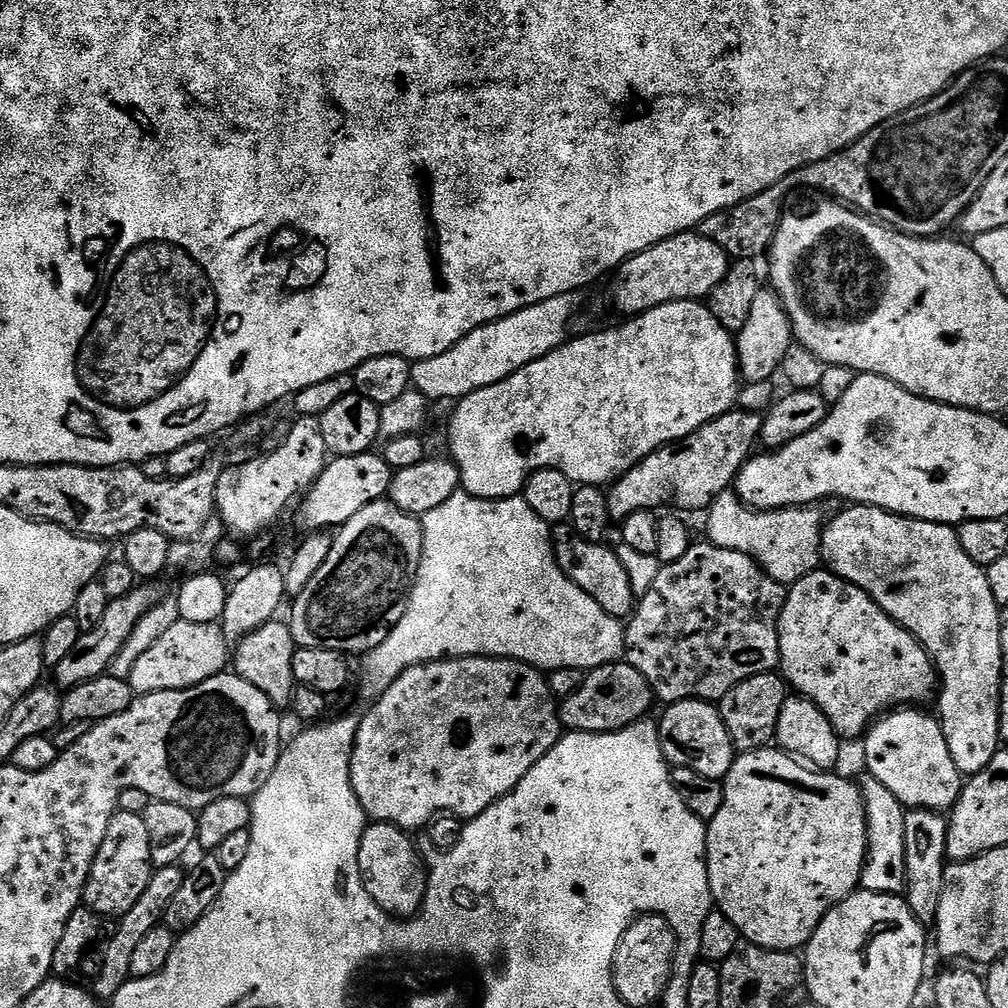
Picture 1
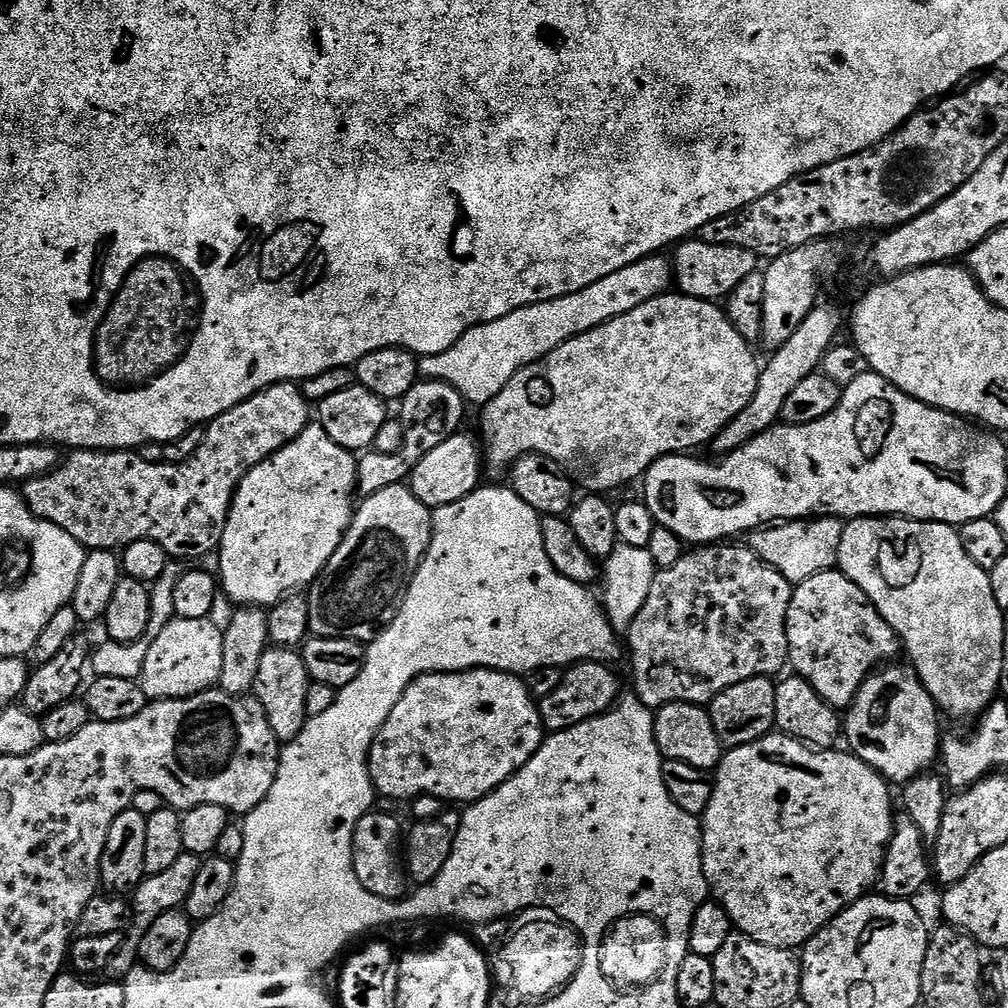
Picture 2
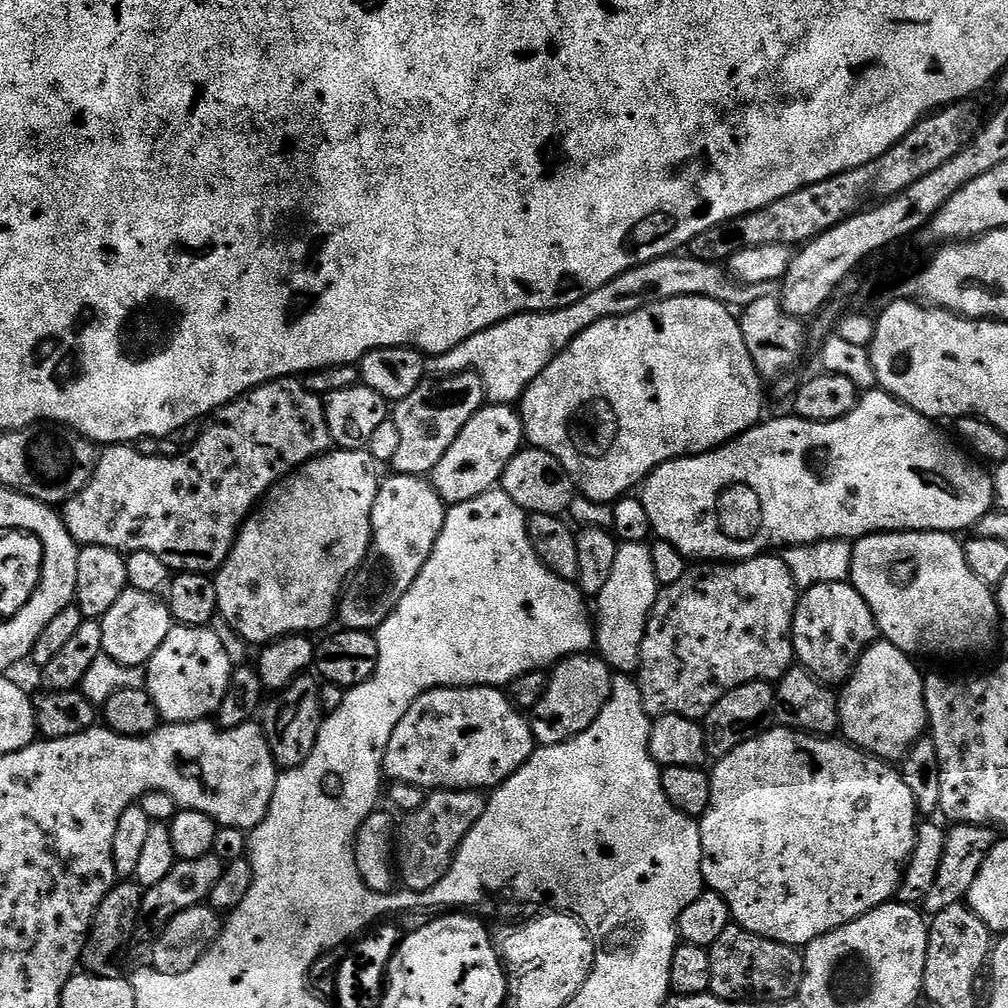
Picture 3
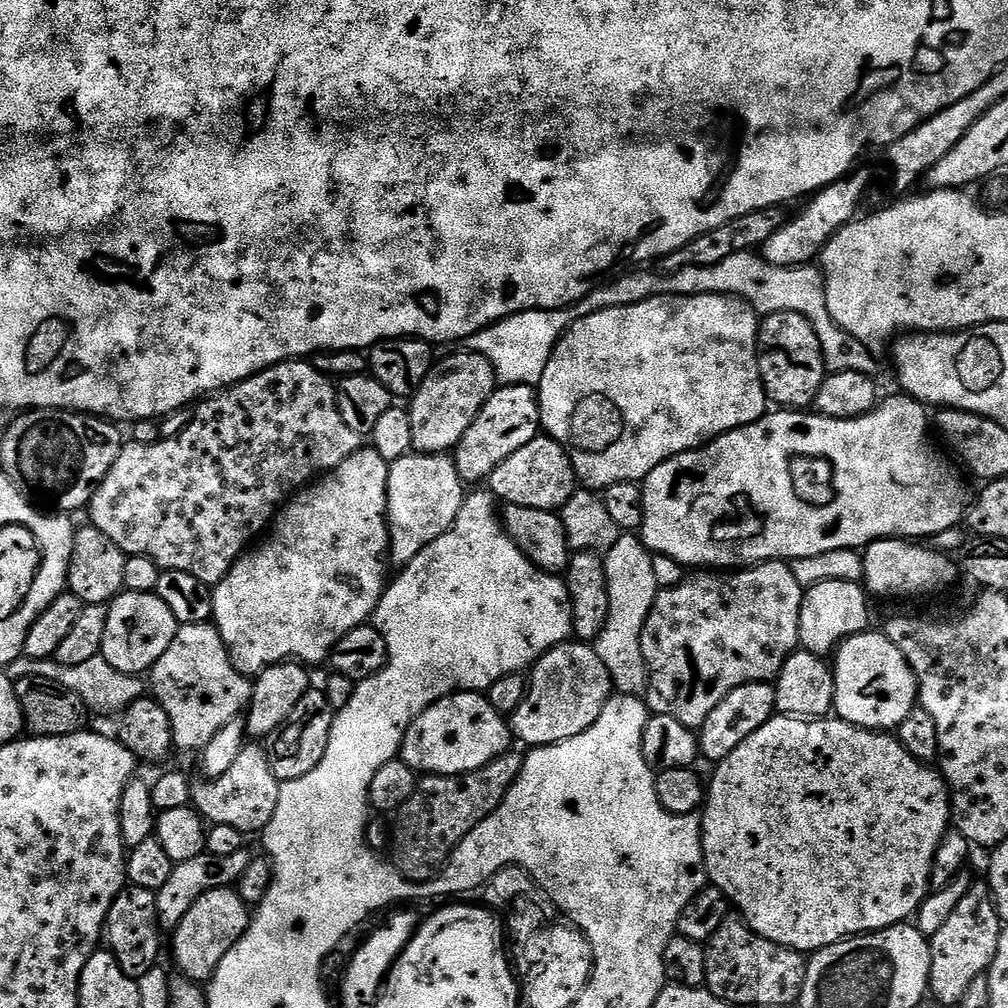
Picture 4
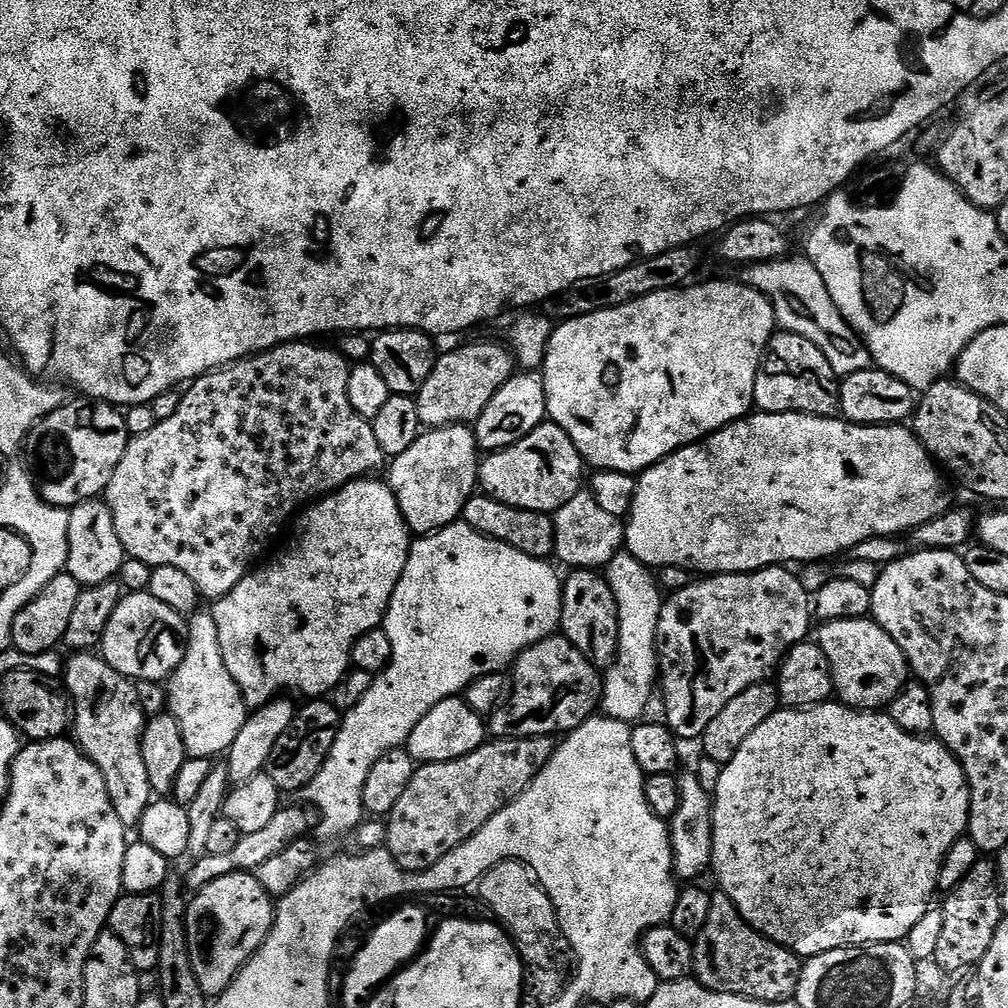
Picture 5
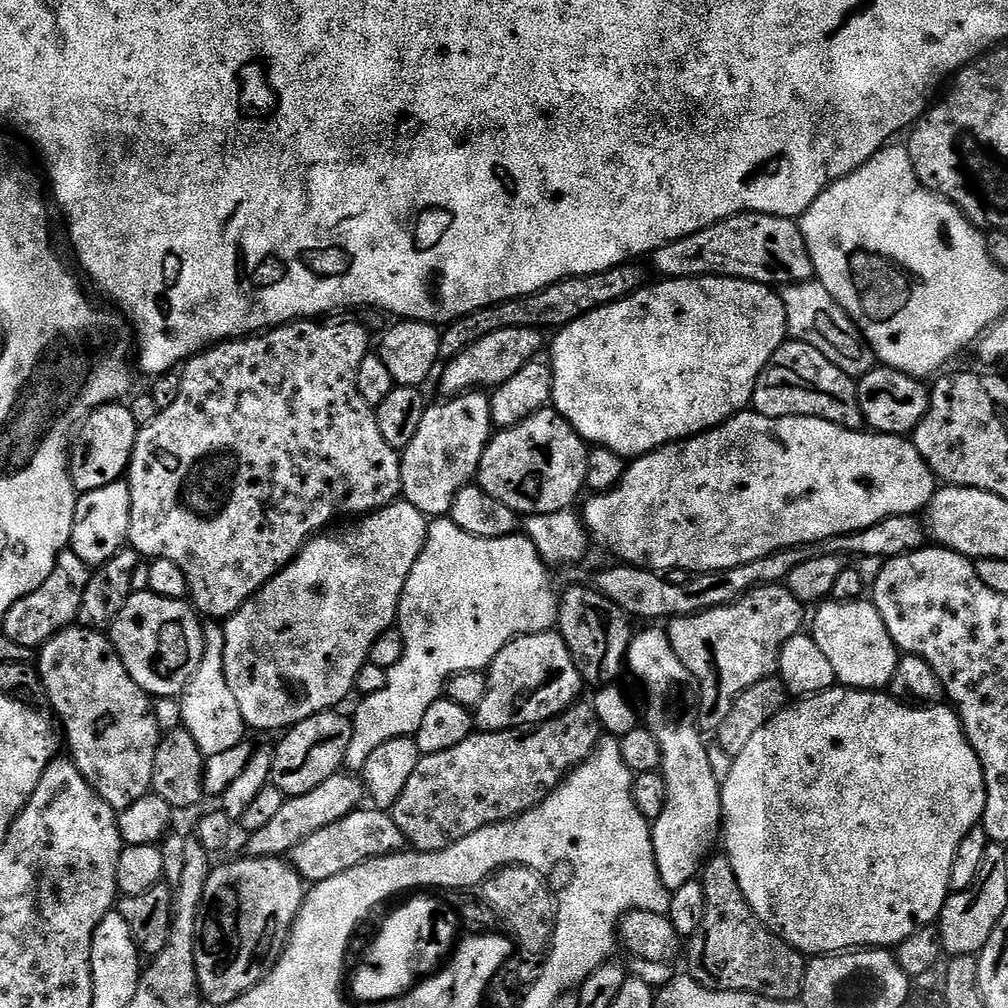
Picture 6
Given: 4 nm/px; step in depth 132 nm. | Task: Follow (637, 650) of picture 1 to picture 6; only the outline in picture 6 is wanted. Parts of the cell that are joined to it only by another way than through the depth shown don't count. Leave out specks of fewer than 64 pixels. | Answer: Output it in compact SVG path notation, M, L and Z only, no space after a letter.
M767 584L750 590L732 604L711 608L693 616L674 616L667 621L670 645L684 663L689 677L700 687L694 727L701 734L715 733L730 714L730 706L754 682L777 675L782 646L806 624L806 608L783 584Z

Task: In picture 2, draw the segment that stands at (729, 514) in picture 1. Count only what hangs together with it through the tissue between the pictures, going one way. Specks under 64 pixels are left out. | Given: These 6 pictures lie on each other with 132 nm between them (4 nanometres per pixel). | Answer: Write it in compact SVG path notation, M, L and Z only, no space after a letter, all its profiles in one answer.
M834 516L790 520L751 533L746 544L758 554L758 558L762 558L762 562L774 566L782 578L795 586L806 578L814 578L814 574L831 572L837 567L838 546L842 543L844 525L843 519Z

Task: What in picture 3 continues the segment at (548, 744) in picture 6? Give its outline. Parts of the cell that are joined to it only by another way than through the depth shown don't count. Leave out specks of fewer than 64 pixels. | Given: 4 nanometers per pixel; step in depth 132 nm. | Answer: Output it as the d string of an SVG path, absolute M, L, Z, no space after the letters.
M437 788L425 795L422 806L418 806L403 817L404 825L401 828L399 825L398 839L394 844L394 864L398 869L399 879L400 876L404 879L402 884L405 889L425 892L445 876L450 870L457 850L460 849L460 843L466 838L468 831L480 821L485 803L485 793L479 788Z

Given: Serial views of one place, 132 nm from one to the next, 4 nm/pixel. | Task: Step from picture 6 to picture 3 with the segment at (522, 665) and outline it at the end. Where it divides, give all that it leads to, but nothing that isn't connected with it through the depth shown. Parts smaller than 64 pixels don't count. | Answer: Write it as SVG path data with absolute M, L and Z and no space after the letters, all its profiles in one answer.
M577 654L564 657L551 669L548 685L538 702L538 706L531 709L530 723L532 725L532 738L537 745L560 744L579 732L585 730L600 717L600 711L606 706L606 702L612 698L612 685L614 683L613 669L609 668L605 660L601 660L596 654Z

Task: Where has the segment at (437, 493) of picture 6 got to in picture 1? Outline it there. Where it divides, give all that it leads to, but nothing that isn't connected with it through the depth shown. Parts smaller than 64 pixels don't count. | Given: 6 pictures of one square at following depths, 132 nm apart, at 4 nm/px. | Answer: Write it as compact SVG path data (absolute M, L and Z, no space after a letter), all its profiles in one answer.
M391 499L375 500L370 506L358 510L350 522L335 533L330 558L322 562L318 574L306 582L306 590L291 601L290 627L301 648L325 648L345 654L367 654L392 632L392 627L406 614L408 594L416 583L418 566L422 558L424 525L409 512L393 504Z

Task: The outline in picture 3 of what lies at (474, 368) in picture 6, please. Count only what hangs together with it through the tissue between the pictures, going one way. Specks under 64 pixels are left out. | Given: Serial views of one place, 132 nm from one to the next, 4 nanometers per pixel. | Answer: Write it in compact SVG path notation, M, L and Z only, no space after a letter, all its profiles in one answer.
M456 372L453 376L425 379L424 383L391 409L390 419L398 426L398 451L390 462L393 473L401 476L427 477L442 454L450 450L454 438L462 434L462 426L484 407L484 383L477 372Z

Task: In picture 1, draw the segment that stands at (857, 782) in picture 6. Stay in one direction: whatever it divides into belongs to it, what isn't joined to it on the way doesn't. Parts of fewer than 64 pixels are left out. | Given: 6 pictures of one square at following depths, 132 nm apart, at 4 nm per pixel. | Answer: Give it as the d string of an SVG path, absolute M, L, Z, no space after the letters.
M776 746L759 748L756 752L737 755L732 769L724 777L724 797L722 810L707 821L708 830L708 873L710 874L710 890L715 907L739 930L747 943L757 944L760 948L769 948L779 952L796 952L807 945L814 930L822 922L822 918L834 906L838 906L850 893L860 888L860 875L868 857L868 827L866 826L866 810L862 802L859 783L855 779L847 780L844 776L835 776L832 770L817 770L805 766L797 757Z

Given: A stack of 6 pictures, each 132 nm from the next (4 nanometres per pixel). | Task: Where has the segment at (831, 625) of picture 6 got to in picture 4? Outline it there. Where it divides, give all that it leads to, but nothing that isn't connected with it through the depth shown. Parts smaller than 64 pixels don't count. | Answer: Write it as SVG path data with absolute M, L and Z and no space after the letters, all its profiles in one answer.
M865 630L849 636L834 653L836 678L835 715L859 728L895 730L906 714L917 707L916 676L906 662L902 650L890 642L883 631Z

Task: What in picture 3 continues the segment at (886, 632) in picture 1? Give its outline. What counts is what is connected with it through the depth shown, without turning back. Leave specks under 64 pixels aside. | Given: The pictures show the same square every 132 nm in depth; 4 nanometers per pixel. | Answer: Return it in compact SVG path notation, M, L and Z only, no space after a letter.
M834 581L813 584L803 589L792 619L792 651L795 659L825 682L847 681L862 651L878 636L870 606L851 583Z

